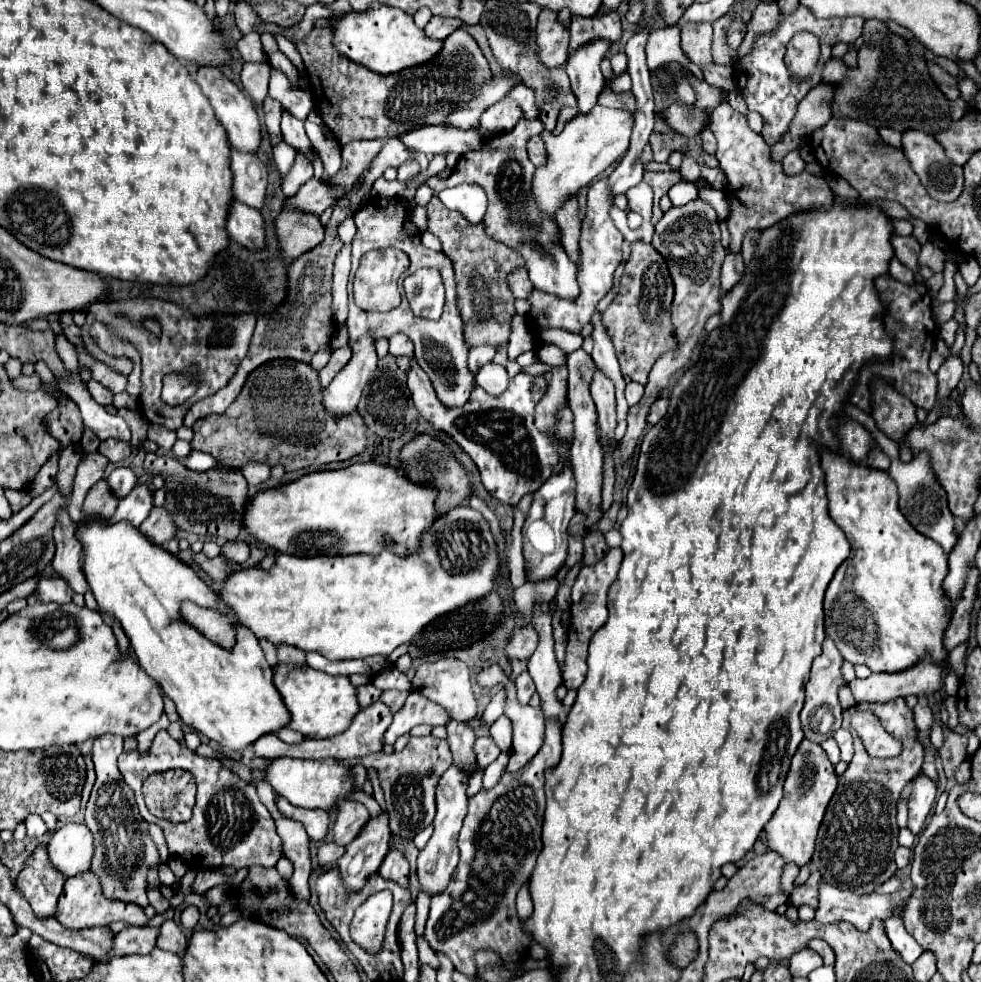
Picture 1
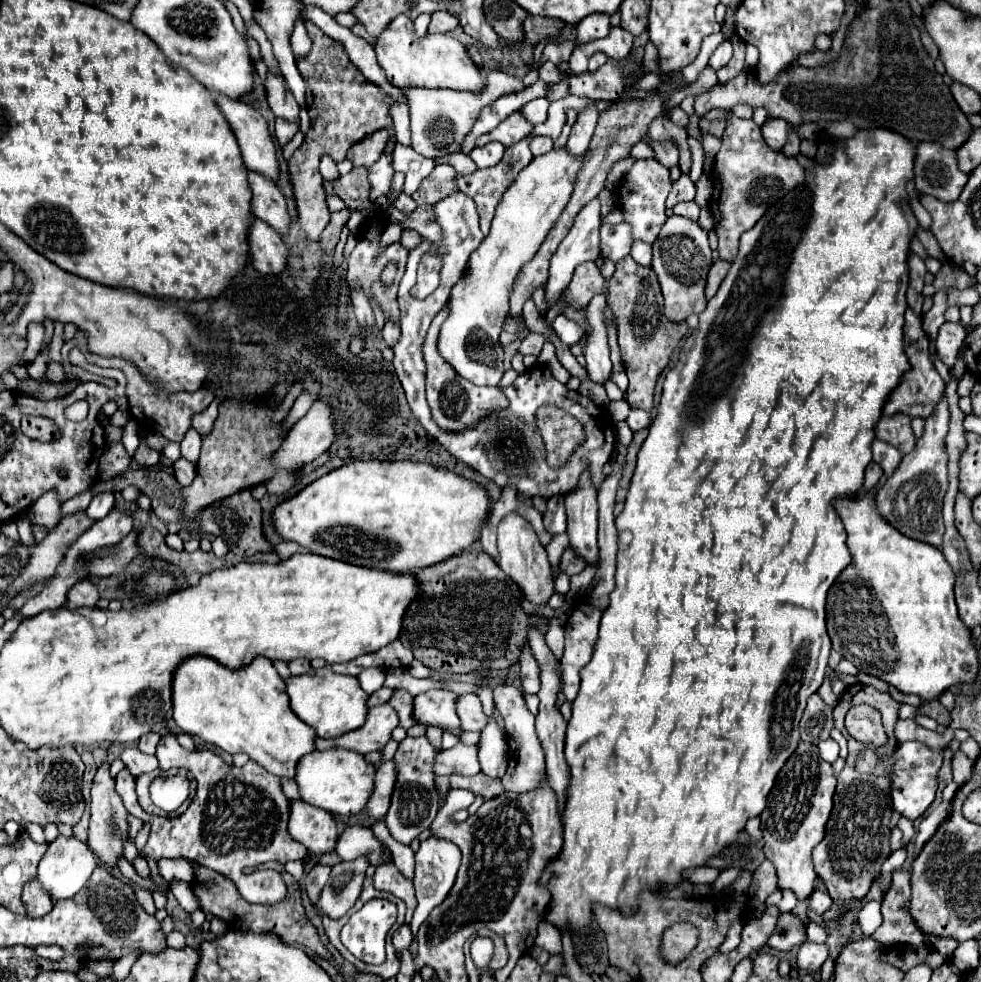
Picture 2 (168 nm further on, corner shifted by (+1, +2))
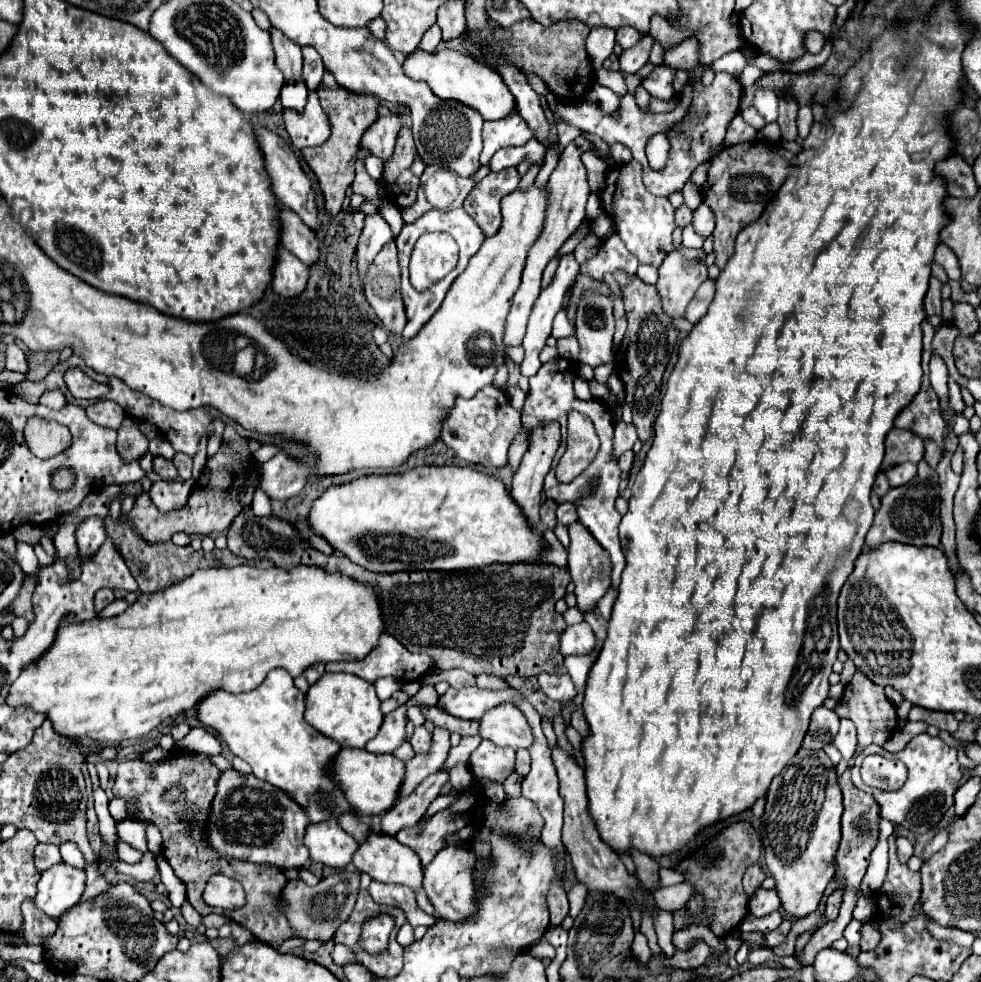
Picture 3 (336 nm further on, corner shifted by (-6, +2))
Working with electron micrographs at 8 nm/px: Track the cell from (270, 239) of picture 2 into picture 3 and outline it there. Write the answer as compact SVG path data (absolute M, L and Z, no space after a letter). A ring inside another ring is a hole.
M284 247L278 249L278 259L274 265L274 279L272 279L272 289L286 299L300 297L304 293L308 283L308 267L296 259L290 251Z

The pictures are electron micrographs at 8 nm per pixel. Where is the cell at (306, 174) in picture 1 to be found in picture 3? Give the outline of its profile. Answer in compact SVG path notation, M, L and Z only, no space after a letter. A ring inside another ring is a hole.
M312 91L308 93L308 103L302 111L284 109L284 125L296 149L318 147L330 137L328 115L320 107L318 95Z

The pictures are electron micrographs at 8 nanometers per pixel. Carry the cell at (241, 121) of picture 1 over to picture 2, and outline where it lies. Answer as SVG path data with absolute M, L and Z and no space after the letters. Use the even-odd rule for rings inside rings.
M215 93L215 103L221 109L223 117L227 119L227 123L231 125L235 139L239 143L241 155L243 155L243 163L257 173L263 173L265 177L277 181L279 177L279 165L277 165L277 155L275 155L275 145L271 141L269 129L267 129L267 121L257 113L257 109L245 101L233 101L231 97L225 97L221 93Z

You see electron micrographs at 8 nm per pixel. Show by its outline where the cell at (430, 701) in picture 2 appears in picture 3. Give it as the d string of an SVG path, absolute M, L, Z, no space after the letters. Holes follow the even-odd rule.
M466 687L466 689L448 689L440 697L440 703L454 717L480 719L488 709L492 709L496 705L516 703L522 699L524 699L524 695L516 687L508 687L508 689L500 689L500 691Z

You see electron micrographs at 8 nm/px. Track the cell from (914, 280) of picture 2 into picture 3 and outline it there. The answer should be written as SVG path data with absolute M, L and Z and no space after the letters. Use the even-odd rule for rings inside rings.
M932 277L928 293L926 293L926 299L924 299L928 315L942 315L942 297L940 297L940 291L942 291L942 283L936 277Z

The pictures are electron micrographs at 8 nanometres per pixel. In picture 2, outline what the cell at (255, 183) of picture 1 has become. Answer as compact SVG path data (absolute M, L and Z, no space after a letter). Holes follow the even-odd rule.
M249 171L249 187L253 191L251 207L253 215L261 217L265 223L269 223L277 233L285 235L289 231L289 215L287 215L287 203L279 187L269 181L269 177L261 177L261 173Z

